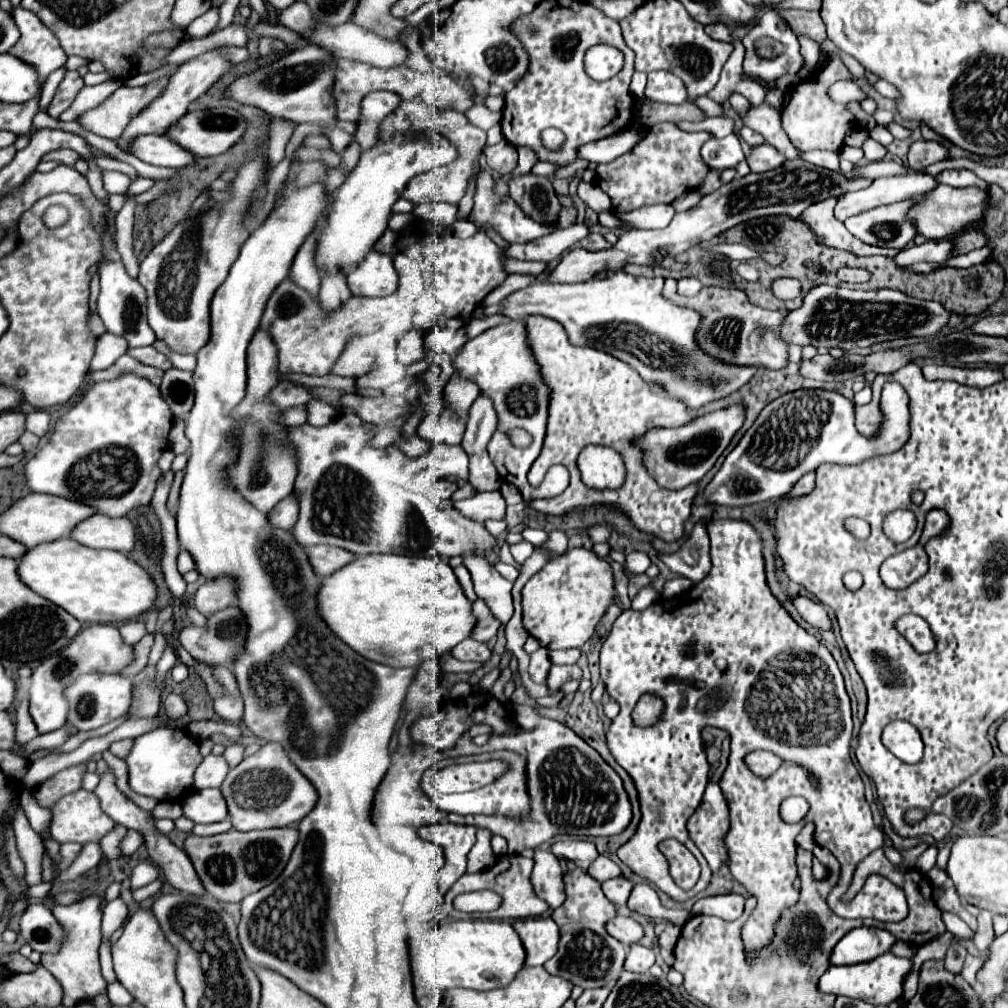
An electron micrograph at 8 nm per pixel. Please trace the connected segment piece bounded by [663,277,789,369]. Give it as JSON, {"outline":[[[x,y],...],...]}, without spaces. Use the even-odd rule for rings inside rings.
{"outline":[[[677,279],[665,281],[663,295],[675,301],[681,307],[691,307],[703,315],[703,323],[697,331],[699,345],[717,355],[719,359],[735,365],[757,365],[767,369],[781,369],[787,365],[789,359],[789,345],[781,343],[777,331],[781,331],[781,319],[785,319],[783,311],[769,311],[749,303],[747,295],[741,289],[719,289],[719,287],[705,287],[695,297],[677,295]]]}

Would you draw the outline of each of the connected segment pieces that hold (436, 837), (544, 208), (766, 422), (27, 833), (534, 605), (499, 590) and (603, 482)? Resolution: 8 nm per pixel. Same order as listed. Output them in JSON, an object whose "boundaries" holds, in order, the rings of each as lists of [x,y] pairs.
{"boundaries":[[[[439,823],[427,826],[429,835],[425,840],[443,847],[445,851],[445,867],[439,871],[439,875],[447,875],[445,877],[447,883],[443,881],[441,885],[441,889],[447,891],[465,873],[467,853],[475,845],[477,829],[471,825],[453,825],[453,823],[449,823],[449,828]]],[[[525,173],[513,177],[507,183],[511,197],[521,205],[521,209],[539,223],[555,223],[561,203],[551,185],[549,177],[535,173]]],[[[895,381],[885,383],[879,407],[883,415],[881,429],[874,438],[867,439],[855,429],[853,401],[837,391],[797,389],[773,399],[725,457],[703,497],[725,507],[767,503],[783,497],[801,475],[815,471],[821,463],[859,465],[871,457],[899,451],[910,436],[909,397],[905,389]]],[[[17,807],[11,815],[11,823],[15,829],[15,837],[17,837],[17,849],[19,855],[25,863],[25,879],[29,885],[37,885],[41,883],[41,855],[43,855],[43,843],[39,839],[39,835],[31,829],[25,813],[21,807]]],[[[569,549],[533,575],[523,587],[523,625],[541,647],[571,649],[583,647],[591,639],[595,625],[605,615],[605,609],[615,603],[619,609],[621,599],[615,591],[615,577],[611,565],[597,557],[591,549]]],[[[467,551],[463,555],[463,565],[469,569],[473,577],[475,593],[491,607],[493,615],[505,625],[513,615],[513,599],[511,599],[513,583],[503,579],[483,553]]],[[[585,447],[577,459],[577,465],[583,483],[591,489],[619,489],[625,483],[623,457],[611,447]]]]}

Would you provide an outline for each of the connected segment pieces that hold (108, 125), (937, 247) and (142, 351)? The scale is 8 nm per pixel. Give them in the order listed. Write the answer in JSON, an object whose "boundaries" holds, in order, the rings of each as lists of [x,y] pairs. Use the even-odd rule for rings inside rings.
{"boundaries":[[[[169,77],[157,79],[145,87],[125,87],[121,85],[113,95],[109,95],[97,107],[79,115],[79,125],[99,137],[115,141],[127,123],[145,109],[169,83]]],[[[941,239],[941,241],[925,241],[921,245],[913,245],[913,247],[907,247],[903,249],[895,261],[899,265],[913,265],[913,263],[921,263],[921,261],[927,261],[927,263],[943,263],[947,259],[953,257],[953,241],[951,239]]],[[[139,347],[139,349],[129,349],[127,351],[131,357],[135,357],[137,361],[141,361],[141,363],[145,363],[145,365],[153,365],[153,367],[159,367],[159,369],[163,369],[163,371],[167,371],[167,369],[171,369],[173,365],[171,365],[171,361],[163,355],[163,353],[159,353],[155,347]]]]}

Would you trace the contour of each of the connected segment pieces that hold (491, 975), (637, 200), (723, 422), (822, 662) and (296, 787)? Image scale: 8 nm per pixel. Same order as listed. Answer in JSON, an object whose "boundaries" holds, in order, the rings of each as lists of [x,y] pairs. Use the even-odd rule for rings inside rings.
{"boundaries":[[[[453,921],[447,925],[441,925],[437,929],[423,931],[419,935],[411,935],[409,939],[411,949],[411,971],[413,977],[423,979],[421,983],[429,989],[451,989],[451,987],[467,987],[475,991],[491,991],[497,987],[507,987],[515,975],[525,965],[525,949],[507,921]]],[[[655,123],[649,135],[631,151],[617,157],[613,163],[597,165],[599,187],[611,197],[613,209],[627,213],[643,205],[673,203],[679,195],[701,187],[709,167],[701,159],[701,145],[709,133],[687,133],[673,123]]],[[[731,405],[723,411],[697,417],[693,423],[677,429],[651,429],[639,443],[641,447],[645,447],[647,471],[665,489],[683,489],[689,483],[699,481],[725,451],[735,431],[743,425],[743,419],[743,407]]],[[[711,519],[707,523],[707,531],[711,539],[709,555],[713,563],[709,575],[701,583],[693,585],[689,591],[673,599],[659,603],[655,601],[645,611],[629,609],[621,613],[615,619],[613,629],[601,647],[601,681],[605,683],[607,695],[621,707],[619,715],[613,719],[607,731],[607,747],[615,757],[615,761],[631,775],[641,809],[639,827],[635,835],[625,845],[619,847],[617,857],[633,873],[657,885],[673,901],[693,899],[709,885],[711,869],[705,857],[701,855],[701,851],[697,849],[697,845],[691,841],[685,823],[693,815],[692,810],[696,802],[702,801],[709,781],[710,764],[699,735],[705,725],[713,725],[725,729],[731,737],[729,765],[719,781],[731,811],[731,829],[725,837],[725,845],[729,851],[729,871],[741,885],[747,887],[751,895],[757,897],[757,907],[743,927],[745,947],[749,951],[755,951],[767,945],[773,937],[773,927],[775,921],[781,917],[781,911],[797,903],[799,893],[797,889],[793,889],[793,881],[797,875],[795,839],[807,819],[815,823],[814,840],[817,845],[829,849],[841,863],[839,885],[827,897],[830,909],[845,919],[865,919],[865,917],[879,921],[905,919],[907,901],[903,891],[880,875],[870,875],[863,889],[851,901],[841,901],[841,897],[851,885],[857,863],[883,845],[883,833],[873,823],[873,815],[863,791],[863,781],[849,755],[849,741],[853,731],[851,705],[849,705],[849,695],[845,691],[843,675],[833,655],[813,635],[809,635],[803,627],[799,627],[769,591],[763,571],[761,539],[749,523],[739,519]],[[689,649],[695,651],[695,657],[687,657]],[[643,693],[657,693],[665,701],[665,713],[661,721],[651,729],[639,729],[633,725],[631,719],[631,711]],[[755,749],[773,751],[785,763],[771,777],[761,779],[753,775],[743,763],[743,757]],[[805,769],[811,769],[817,775],[818,789],[815,789],[807,779]],[[791,795],[801,795],[809,803],[809,813],[799,823],[785,823],[779,815],[781,801]],[[669,837],[677,837],[683,845],[693,849],[693,855],[699,861],[701,877],[697,885],[689,891],[683,891],[673,883],[673,877],[669,873],[669,863],[657,847],[659,841]]],[[[267,743],[251,757],[245,757],[229,771],[221,783],[221,793],[227,801],[229,821],[237,831],[287,827],[299,823],[317,803],[317,791],[307,777],[289,761],[279,743]]]]}

